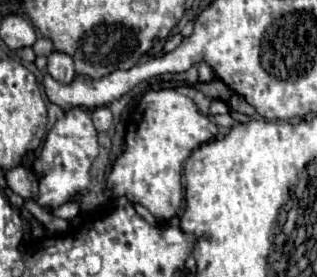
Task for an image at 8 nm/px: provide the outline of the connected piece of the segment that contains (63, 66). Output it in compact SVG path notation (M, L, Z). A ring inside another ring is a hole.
M51 52L47 56L47 72L59 82L71 82L75 78L73 58L65 52Z

